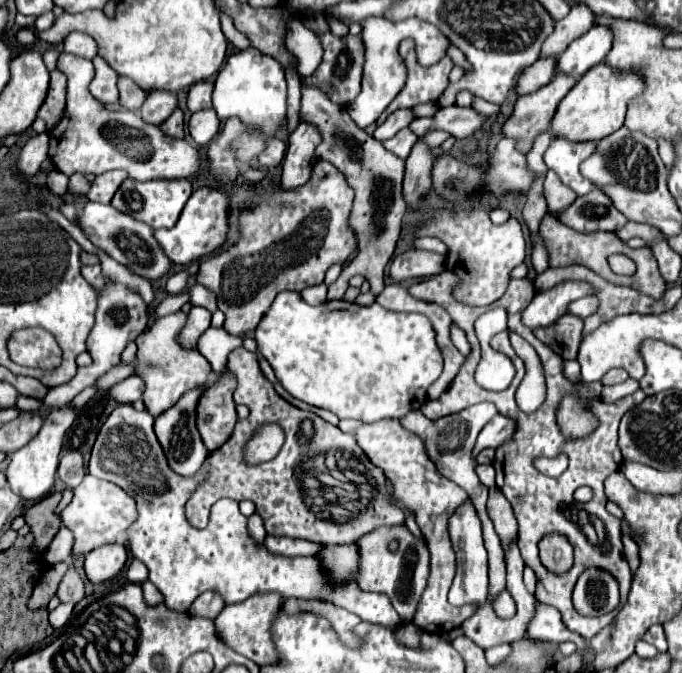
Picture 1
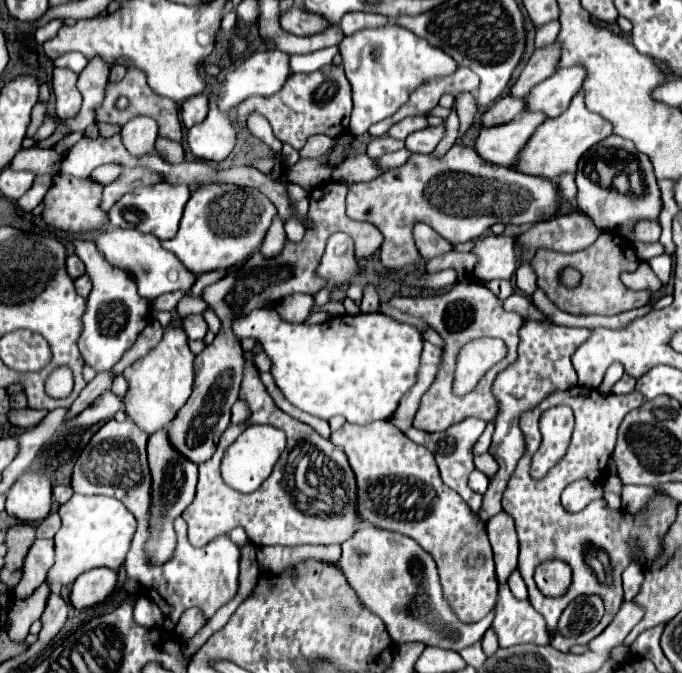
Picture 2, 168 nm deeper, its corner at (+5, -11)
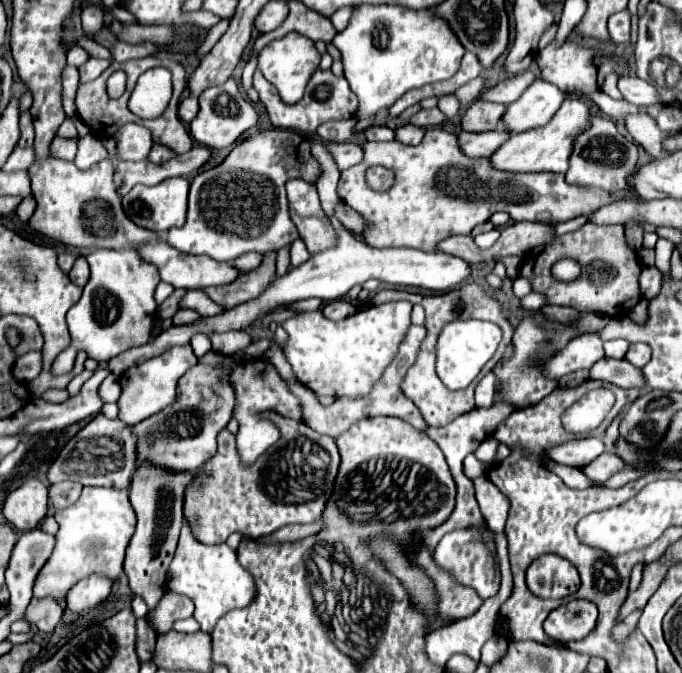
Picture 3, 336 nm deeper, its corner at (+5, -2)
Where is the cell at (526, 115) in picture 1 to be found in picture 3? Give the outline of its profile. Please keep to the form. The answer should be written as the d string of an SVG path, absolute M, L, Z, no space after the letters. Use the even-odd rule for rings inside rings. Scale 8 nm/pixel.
M507 129L483 131L483 133L459 133L459 145L465 155L471 157L491 157L513 133Z

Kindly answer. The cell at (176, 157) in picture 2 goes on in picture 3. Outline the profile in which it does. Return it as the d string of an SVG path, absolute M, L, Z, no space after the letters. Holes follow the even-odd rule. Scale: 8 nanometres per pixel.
M153 145L151 155L149 155L149 159L153 163L163 163L163 161L173 159L173 157L177 157L177 153L173 149L169 149L169 147L163 147L163 145Z

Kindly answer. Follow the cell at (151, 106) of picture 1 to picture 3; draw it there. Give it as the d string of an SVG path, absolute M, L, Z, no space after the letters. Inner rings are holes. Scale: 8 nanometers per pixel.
M139 123L121 125L113 137L117 141L121 161L147 159L151 147L153 147L151 131L147 127L143 127L143 125L139 125Z

